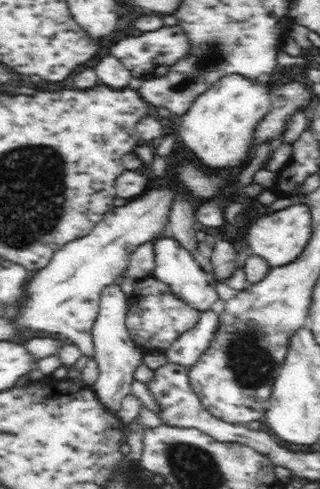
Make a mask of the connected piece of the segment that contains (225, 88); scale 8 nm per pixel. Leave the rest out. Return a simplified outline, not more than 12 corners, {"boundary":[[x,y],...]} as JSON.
{"boundary":[[227,74],[176,134],[207,172],[251,158],[268,82]]}

